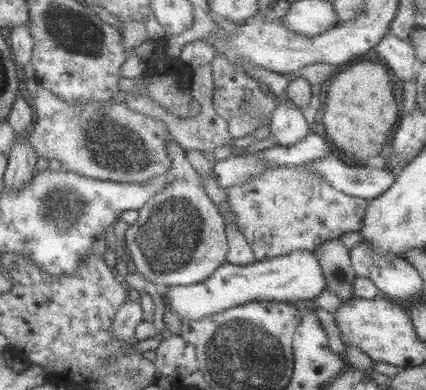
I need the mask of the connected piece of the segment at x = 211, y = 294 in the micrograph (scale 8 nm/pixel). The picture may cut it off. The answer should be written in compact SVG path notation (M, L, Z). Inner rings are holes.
M295 250L283 256L256 261L249 265L224 263L207 281L171 287L166 294L166 302L179 314L181 320L201 320L252 300L290 303L293 300L315 299L326 287L316 254L310 250Z

